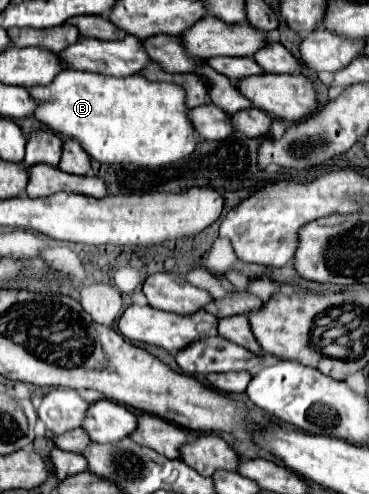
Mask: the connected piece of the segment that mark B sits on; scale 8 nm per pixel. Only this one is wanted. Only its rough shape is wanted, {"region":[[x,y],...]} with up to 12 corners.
{"region":[[64,70],[34,116],[104,164],[192,154],[184,90]]}

